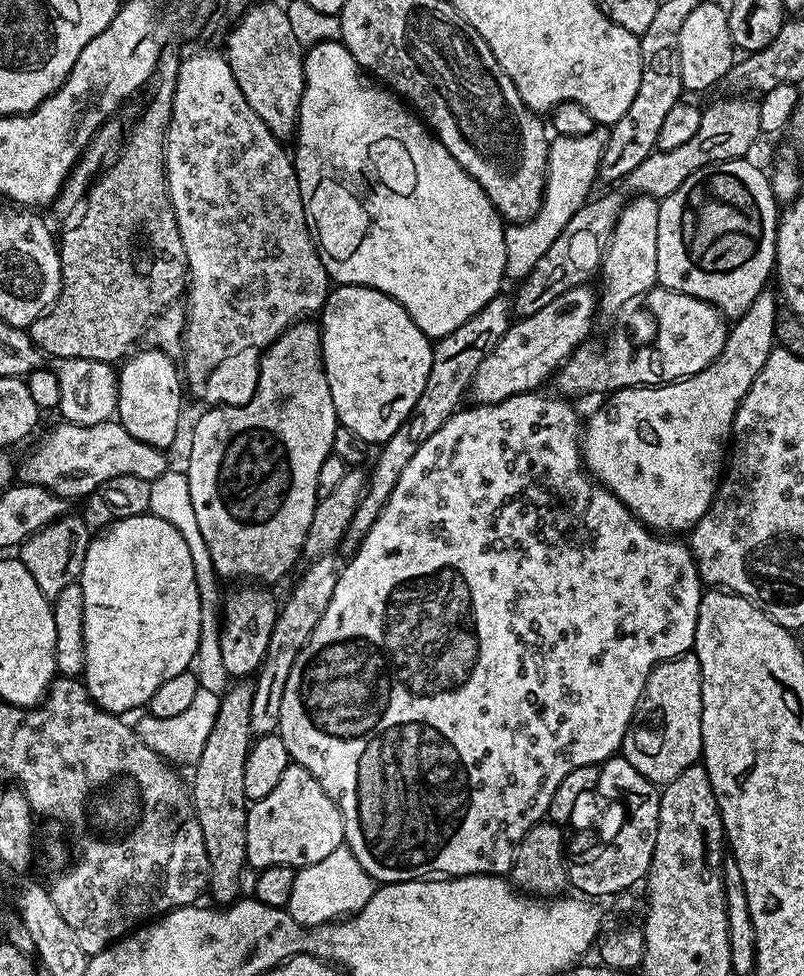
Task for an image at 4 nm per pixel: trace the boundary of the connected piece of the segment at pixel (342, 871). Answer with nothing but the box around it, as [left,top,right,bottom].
[287,848,376,927]

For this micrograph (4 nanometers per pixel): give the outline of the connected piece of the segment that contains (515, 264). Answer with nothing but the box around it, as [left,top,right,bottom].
[504,130,605,282]

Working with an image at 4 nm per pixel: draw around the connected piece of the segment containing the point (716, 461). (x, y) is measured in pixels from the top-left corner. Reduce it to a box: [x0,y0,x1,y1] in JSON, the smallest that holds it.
[582,290,778,534]

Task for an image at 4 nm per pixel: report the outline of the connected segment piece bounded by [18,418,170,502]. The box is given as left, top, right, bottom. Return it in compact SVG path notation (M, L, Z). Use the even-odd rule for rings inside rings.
M113 418L111 420L107 420L106 422L98 422L98 426L78 426L77 424L69 424L67 422L59 423L60 424L54 425L53 428L50 429L49 432L46 433L45 436L33 446L32 453L30 453L29 456L21 462L21 464L19 461L18 476L23 483L37 484L46 490L50 490L54 494L63 496L65 501L72 502L72 499L74 499L75 496L88 496L91 494L91 492L93 495L93 493L101 488L102 485L104 485L106 482L110 482L110 478L118 478L118 474L134 474L134 478L142 478L143 480L151 482L158 479L163 472L169 471L170 464L168 464L167 458L164 457L167 455L165 455L165 453L159 448L155 448L154 446L146 446L146 442L138 442L138 438L133 438L133 436L129 434L129 432L125 430L122 425L120 425L119 419Z

